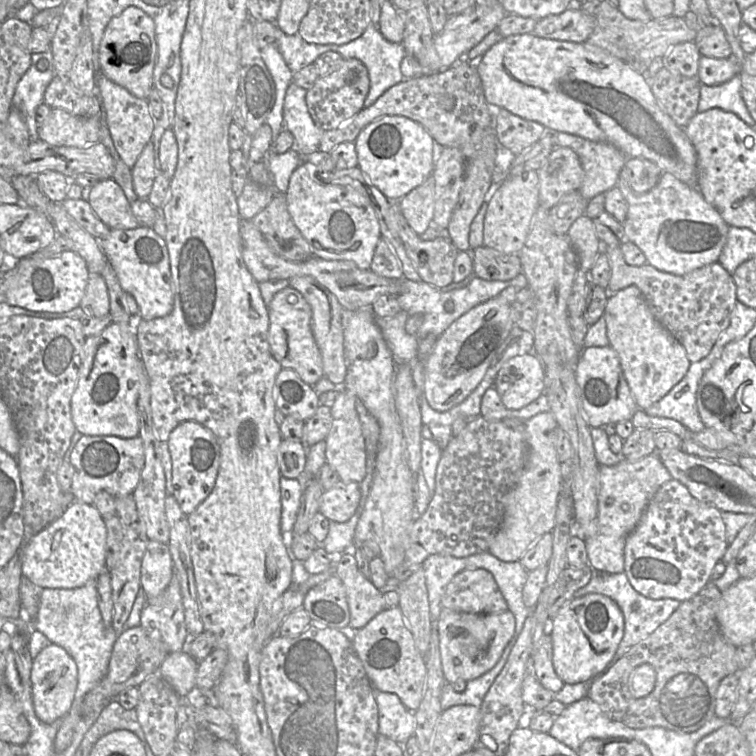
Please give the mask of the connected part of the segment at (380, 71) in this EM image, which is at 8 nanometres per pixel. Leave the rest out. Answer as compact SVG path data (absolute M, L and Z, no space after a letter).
M370 24L363 34L346 44L332 44L332 51L340 53L344 59L358 59L368 70L370 87L366 96L364 107L369 107L389 88L407 80L401 72L401 62L406 56L403 43L393 43L384 38L379 31L379 24Z

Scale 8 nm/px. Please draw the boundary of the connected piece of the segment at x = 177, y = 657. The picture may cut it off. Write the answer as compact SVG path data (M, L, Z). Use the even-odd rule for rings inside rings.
M185 651L169 653L158 670L165 682L181 698L186 697L196 687L198 663Z

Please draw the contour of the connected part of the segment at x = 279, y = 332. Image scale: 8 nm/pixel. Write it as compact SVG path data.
M290 285L277 292L270 304L268 340L273 357L283 368L294 370L314 386L324 377L323 362L312 329L312 309L301 292Z

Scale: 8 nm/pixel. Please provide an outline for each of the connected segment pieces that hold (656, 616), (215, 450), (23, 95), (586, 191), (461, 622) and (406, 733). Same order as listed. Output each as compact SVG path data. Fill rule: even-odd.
M624 571L618 574L595 573L586 586L576 591L574 598L592 593L602 594L611 598L617 603L624 617L624 635L609 667L619 660L632 646L650 636L661 624L669 619L682 603L674 599L653 600L644 597L631 586Z
M196 421L180 423L167 441L172 462L173 497L182 512L191 514L212 492L220 465L220 446L214 434Z
M51 49L31 54L31 65L15 89L12 108L23 112L31 141L37 140L37 108L44 104L45 90L55 75ZM40 59L46 59L49 62L47 70L38 69L37 64Z
M556 132L555 148L573 149L580 158L584 179L579 189L582 196L591 200L617 186L627 156L612 144L591 141L565 132Z
M443 608L437 621L439 649L445 681L470 681L491 670L515 634L516 620L510 611L470 614Z
M372 686L379 711L379 734L397 743L404 743L414 736L415 712L408 710L400 698Z

